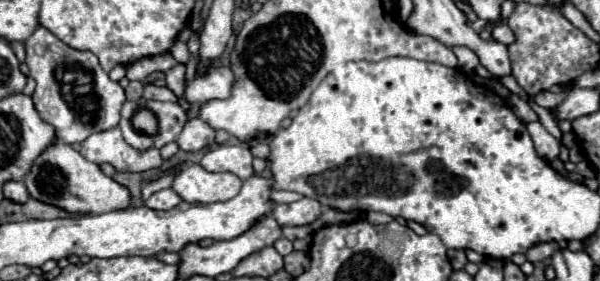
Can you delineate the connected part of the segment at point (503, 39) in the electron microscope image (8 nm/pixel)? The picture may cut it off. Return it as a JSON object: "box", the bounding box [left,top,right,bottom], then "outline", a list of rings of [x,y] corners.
{"box":[491,23,515,45],"outline":[[[497,23],[497,25],[493,25],[491,35],[493,35],[495,41],[499,41],[499,43],[503,43],[503,45],[513,43],[513,39],[515,39],[515,37],[513,37],[513,31],[511,31],[505,23]]]}

